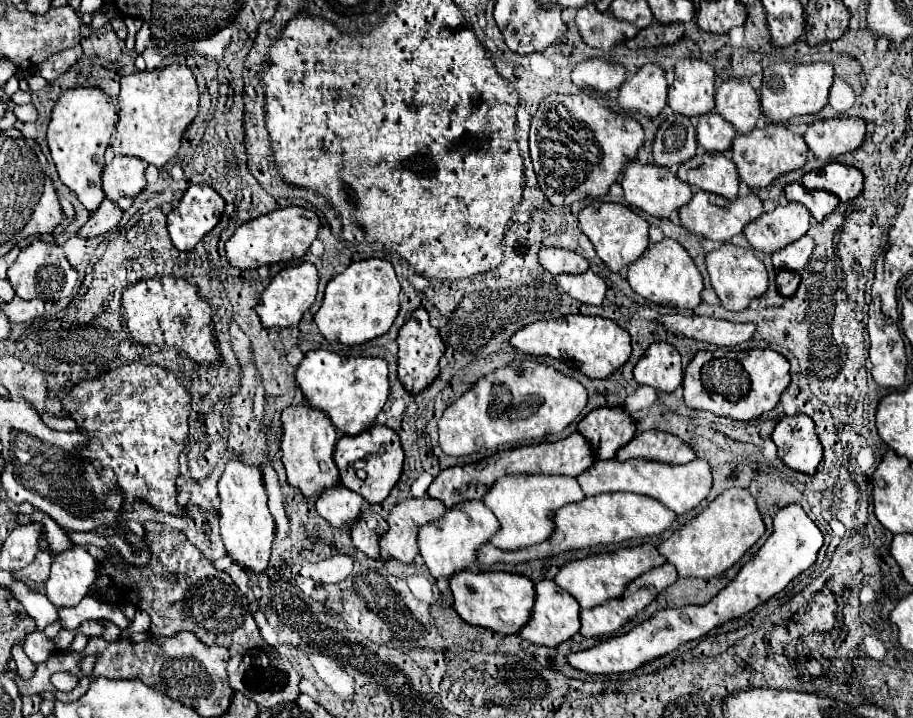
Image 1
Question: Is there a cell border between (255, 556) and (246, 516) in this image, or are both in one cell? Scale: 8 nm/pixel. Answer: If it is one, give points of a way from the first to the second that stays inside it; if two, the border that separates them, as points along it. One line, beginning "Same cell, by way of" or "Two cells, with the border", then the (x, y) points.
Same cell, by way of (251, 533)

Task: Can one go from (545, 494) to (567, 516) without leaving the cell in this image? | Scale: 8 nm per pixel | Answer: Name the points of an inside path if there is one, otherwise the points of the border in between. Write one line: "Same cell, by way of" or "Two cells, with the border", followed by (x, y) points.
Two cells, with the border (539, 544), (542, 541), (547, 541), (548, 537), (552, 536), (554, 513), (560, 510), (560, 507), (568, 505), (568, 503), (583, 501), (585, 496)

